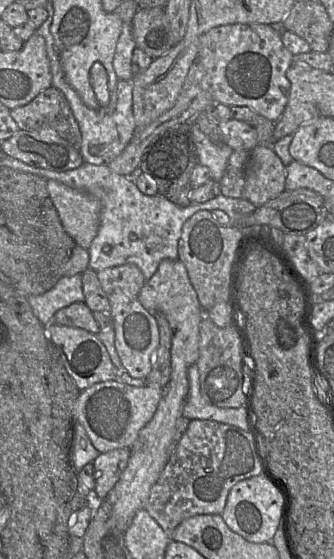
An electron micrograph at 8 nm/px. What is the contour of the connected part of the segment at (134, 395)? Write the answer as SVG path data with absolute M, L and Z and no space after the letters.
M119 380L100 382L80 391L75 403L75 420L83 426L92 445L100 453L118 448L129 449L140 430L153 417L163 392L158 387L137 387Z

